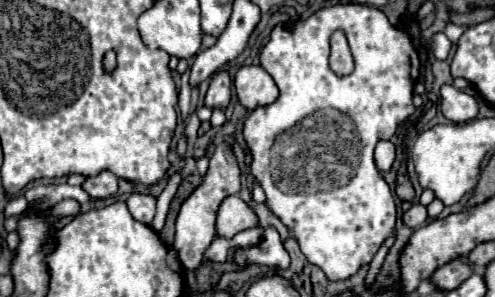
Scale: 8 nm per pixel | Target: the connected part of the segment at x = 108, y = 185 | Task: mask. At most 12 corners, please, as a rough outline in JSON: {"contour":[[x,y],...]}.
{"contour":[[112,172],[88,178],[82,188],[92,198],[108,198],[118,190]]}

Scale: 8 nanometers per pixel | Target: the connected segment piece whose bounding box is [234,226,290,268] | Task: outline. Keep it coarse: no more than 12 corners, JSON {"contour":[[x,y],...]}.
{"contour":[[274,226],[258,246],[238,248],[240,266],[290,266],[290,256]]}

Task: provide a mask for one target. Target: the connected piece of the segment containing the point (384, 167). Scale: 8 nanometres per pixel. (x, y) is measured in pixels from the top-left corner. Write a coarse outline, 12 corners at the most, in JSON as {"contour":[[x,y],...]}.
{"contour":[[380,140],[376,146],[376,166],[388,172],[394,162],[394,144]]}

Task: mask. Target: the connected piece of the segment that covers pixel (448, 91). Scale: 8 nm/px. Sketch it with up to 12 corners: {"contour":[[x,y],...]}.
{"contour":[[446,84],[440,110],[452,122],[476,118],[470,94]]}

